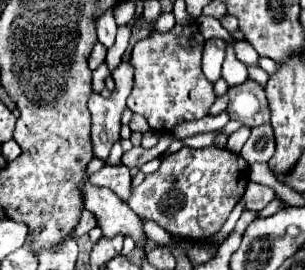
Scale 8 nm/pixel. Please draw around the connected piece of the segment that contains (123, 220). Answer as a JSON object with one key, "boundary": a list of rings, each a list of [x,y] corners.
{"boundary":[[[85,182],[83,186],[85,194],[85,206],[91,210],[97,218],[99,228],[103,230],[105,236],[131,236],[141,252],[145,252],[145,230],[143,230],[143,220],[137,218],[137,214],[129,208],[127,202],[117,198],[111,190],[93,186]]]}

